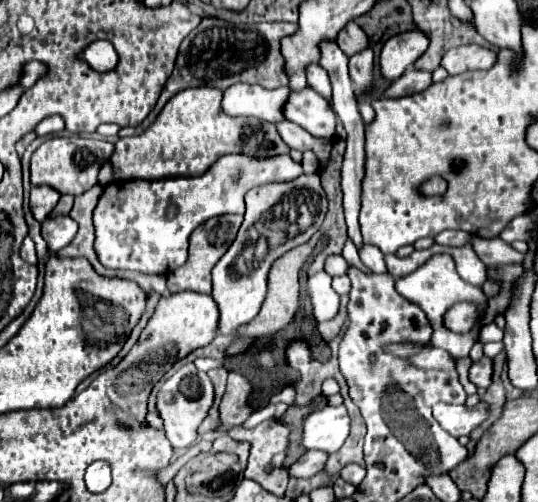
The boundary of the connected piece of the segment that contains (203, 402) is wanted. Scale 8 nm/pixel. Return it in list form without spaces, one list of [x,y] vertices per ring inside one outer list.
[[[194,363],[184,365],[158,393],[158,413],[164,419],[164,431],[174,449],[188,449],[198,439],[198,427],[206,419],[214,401],[214,387],[206,373],[198,371]]]

